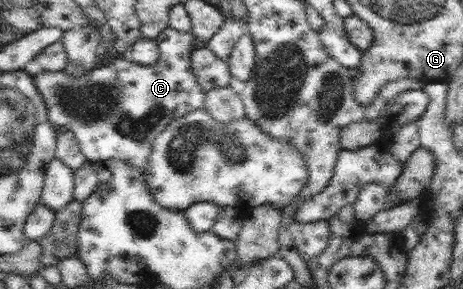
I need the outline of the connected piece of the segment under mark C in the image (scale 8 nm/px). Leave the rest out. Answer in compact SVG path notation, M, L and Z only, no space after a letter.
M167 27L155 40L160 55L158 61L151 66L137 64L121 56L111 60L107 65L86 71L81 77L67 75L65 70L43 70L33 76L45 101L48 119L59 131L70 130L75 135L87 161L98 165L108 159L119 159L144 174L148 169L153 142L165 127L172 120L181 118L192 110L204 108L206 93L197 82L191 66L192 51L198 47L193 32L183 33Z

